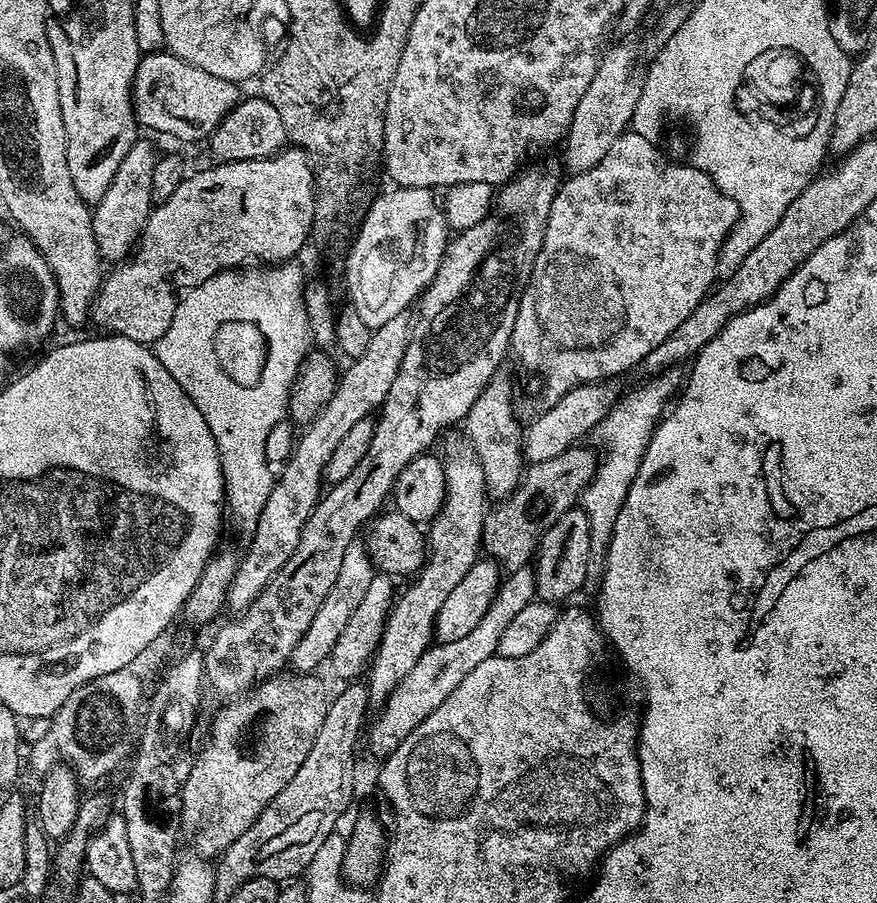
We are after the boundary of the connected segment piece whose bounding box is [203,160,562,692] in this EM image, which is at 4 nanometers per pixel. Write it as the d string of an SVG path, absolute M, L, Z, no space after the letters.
M552 160L530 164L517 171L516 175L495 193L491 215L449 239L448 249L444 251L444 261L440 263L434 278L419 297L420 317L415 317L412 337L406 346L402 366L398 366L398 374L390 386L390 394L386 394L378 409L366 454L362 454L358 466L355 466L346 478L331 485L321 495L310 518L306 518L306 526L302 526L302 538L298 538L294 554L286 558L286 564L274 574L274 578L270 578L258 598L254 598L248 608L232 618L236 620L222 625L217 630L216 637L209 642L208 648L203 649L207 687L221 688L224 692L236 692L239 688L248 690L257 682L279 673L283 669L280 667L291 661L294 646L298 646L302 634L310 630L310 622L314 622L314 614L318 614L322 598L326 598L326 594L330 594L330 586L338 582L338 570L342 570L342 557L346 554L346 546L350 546L357 539L356 528L365 521L366 524L385 507L384 499L387 501L393 495L399 472L416 456L427 453L432 448L430 446L435 442L436 435L443 428L448 428L451 424L459 425L467 416L470 406L478 402L478 394L482 394L484 387L497 375L499 368L496 367L503 362L504 356L506 360L509 355L520 296L530 278L536 256L542 250L546 222L550 218L550 206L562 183L562 168L557 161L557 165Z

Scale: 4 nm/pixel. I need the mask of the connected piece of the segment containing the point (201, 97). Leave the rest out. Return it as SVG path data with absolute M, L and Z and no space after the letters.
M167 50L150 52L140 57L140 65L132 83L132 109L136 111L136 122L141 129L149 128L152 132L165 132L176 140L207 141L225 114L235 104L240 103L242 99L240 88L239 83L226 78L214 78L214 74L206 74L206 70L190 66L190 62L173 56Z

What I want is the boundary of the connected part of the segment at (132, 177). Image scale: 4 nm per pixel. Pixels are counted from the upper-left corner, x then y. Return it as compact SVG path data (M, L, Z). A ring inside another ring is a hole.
M138 138L134 146L130 146L126 158L122 158L114 179L110 181L110 190L106 190L91 209L94 242L98 244L101 261L124 262L132 255L154 207L150 185L157 159L155 146L144 138Z

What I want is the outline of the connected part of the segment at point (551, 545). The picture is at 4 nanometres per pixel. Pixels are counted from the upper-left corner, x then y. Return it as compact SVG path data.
M580 506L572 508L566 514L558 518L554 526L548 527L543 534L542 539L537 545L537 551L534 558L534 571L536 574L536 593L537 597L543 602L555 604L563 603L562 600L568 599L572 594L579 592L584 588L586 565L588 561L591 542L591 524L589 517Z

